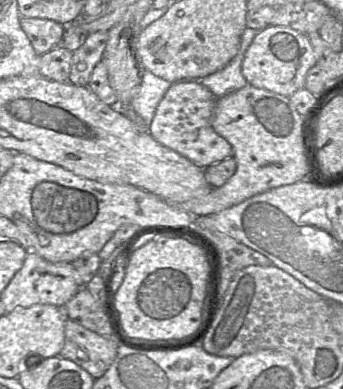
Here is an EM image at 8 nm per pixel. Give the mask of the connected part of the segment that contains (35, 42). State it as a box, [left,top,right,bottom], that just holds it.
[20,17,65,55]

